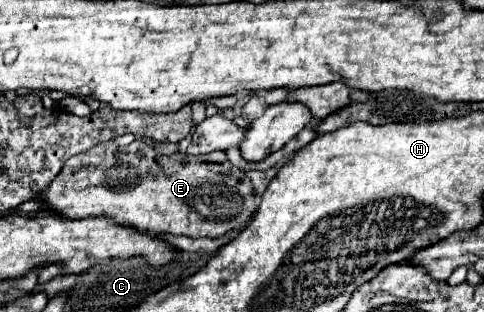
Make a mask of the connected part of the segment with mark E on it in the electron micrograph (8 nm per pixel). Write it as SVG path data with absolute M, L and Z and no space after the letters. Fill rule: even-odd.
M139 139L125 147L109 141L99 143L71 157L47 189L33 199L69 219L107 217L139 231L187 235L193 239L221 237L257 211L251 179L229 163L225 151L209 155L173 153L167 157Z

